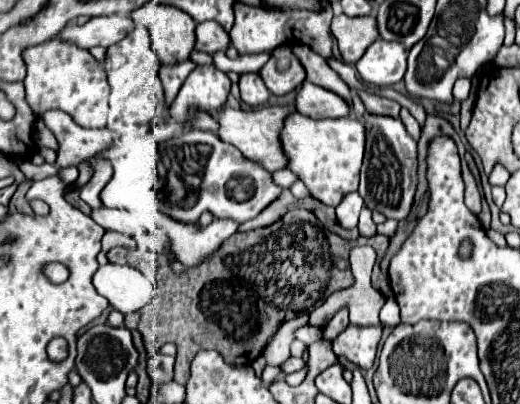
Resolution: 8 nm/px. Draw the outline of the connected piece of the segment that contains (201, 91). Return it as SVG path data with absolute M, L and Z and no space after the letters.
M196 65L196 69L184 81L178 97L170 105L174 121L182 123L190 117L188 107L194 105L200 111L216 111L226 103L230 93L230 79L214 65Z

